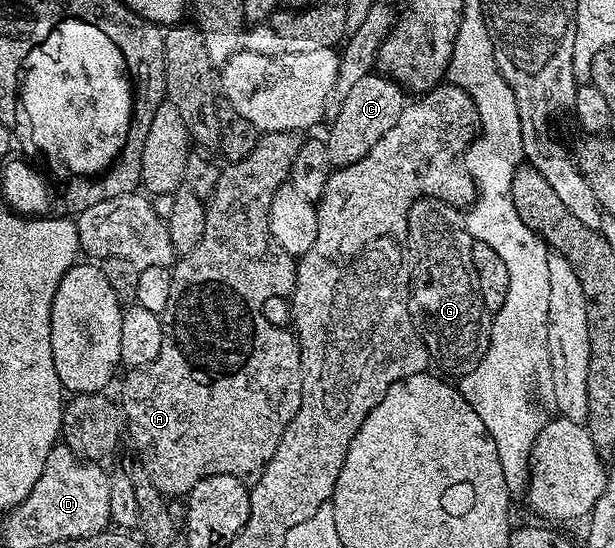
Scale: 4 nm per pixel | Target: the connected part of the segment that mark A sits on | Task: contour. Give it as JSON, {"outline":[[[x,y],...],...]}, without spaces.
{"outline":[[[264,132],[258,137],[249,150],[249,154],[244,160],[236,160],[228,163],[222,169],[217,178],[215,193],[206,201],[205,207],[205,234],[201,234],[201,242],[189,254],[179,256],[173,267],[170,269],[171,281],[169,282],[169,300],[161,313],[163,322],[163,333],[161,334],[161,354],[153,358],[140,368],[132,368],[126,373],[123,385],[119,388],[117,403],[121,409],[121,415],[125,421],[126,435],[131,435],[131,444],[135,447],[135,452],[139,455],[139,460],[143,463],[143,468],[147,471],[146,479],[157,490],[161,490],[168,498],[183,498],[188,492],[201,482],[201,478],[209,478],[213,474],[233,474],[233,478],[244,482],[254,482],[258,480],[269,458],[277,450],[289,422],[297,414],[301,406],[303,397],[303,367],[299,357],[299,341],[295,339],[295,333],[290,327],[278,328],[273,321],[267,320],[263,313],[263,303],[271,300],[274,296],[290,297],[295,289],[295,265],[296,257],[290,256],[273,238],[269,230],[269,206],[273,202],[273,194],[277,192],[281,185],[288,183],[293,166],[293,158],[297,158],[297,150],[301,143],[301,136],[298,132]]]}

